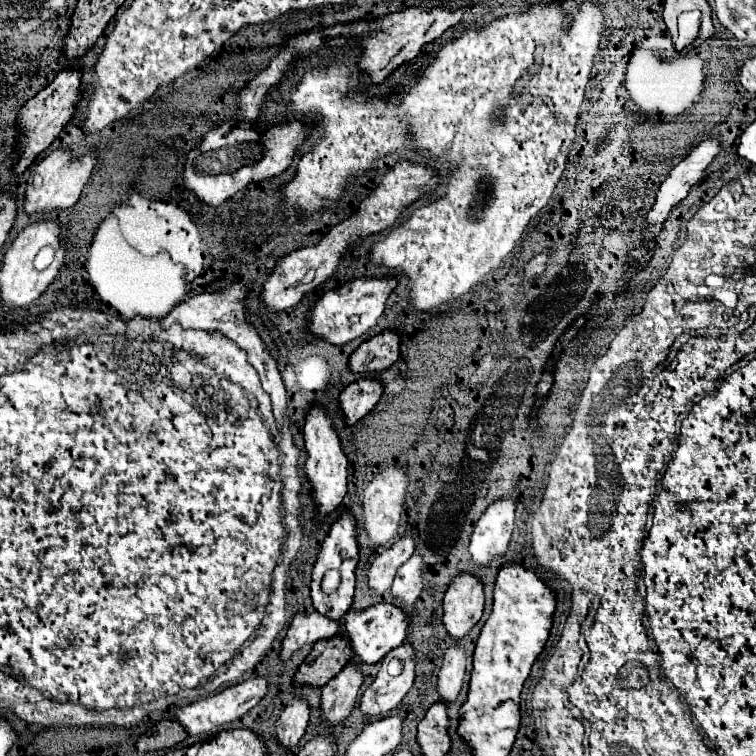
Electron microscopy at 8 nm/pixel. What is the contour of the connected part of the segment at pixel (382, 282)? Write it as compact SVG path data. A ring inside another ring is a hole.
M394 276L386 278L356 278L352 282L346 282L344 286L326 292L312 310L312 320L308 322L308 330L314 332L318 338L328 340L330 344L342 346L358 336L362 336L368 328L376 324L376 320L382 316L388 296L398 286L398 280ZM336 294L342 294L338 298ZM352 316L356 316L356 322L352 322Z

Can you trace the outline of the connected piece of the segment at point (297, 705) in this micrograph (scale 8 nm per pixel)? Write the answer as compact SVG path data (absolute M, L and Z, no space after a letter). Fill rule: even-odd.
M304 698L288 702L276 722L276 734L284 748L294 748L304 736L310 720L310 704Z

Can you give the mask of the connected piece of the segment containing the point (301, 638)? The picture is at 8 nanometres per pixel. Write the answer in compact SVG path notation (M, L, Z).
M318 612L310 616L294 616L288 634L282 642L282 660L288 660L296 650L300 650L304 644L314 644L322 638L330 638L338 634L340 624L336 620L328 620L328 616L322 616Z

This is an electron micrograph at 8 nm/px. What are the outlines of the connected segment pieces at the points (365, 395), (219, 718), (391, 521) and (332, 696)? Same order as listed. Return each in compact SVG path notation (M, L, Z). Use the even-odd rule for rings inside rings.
M362 378L352 382L342 394L340 394L340 408L344 410L346 422L356 424L366 414L374 410L382 396L384 388L378 378Z
M250 678L250 680L244 680L240 684L234 684L234 686L226 688L226 690L222 690L216 696L202 698L202 700L186 706L186 708L178 708L176 710L176 718L182 722L182 726L186 728L186 732L190 736L204 734L204 732L222 728L224 724L228 724L232 720L242 718L248 710L252 710L266 696L266 692L268 692L268 680L266 678Z
M386 468L382 470L366 488L364 492L364 528L370 536L370 540L378 546L386 544L388 540L392 540L396 536L398 524L402 520L404 514L404 502L406 502L406 488L408 488L408 472L406 468Z
M348 664L340 674L336 674L322 688L322 714L330 722L330 726L342 722L356 704L356 696L360 686L364 684L364 674Z

